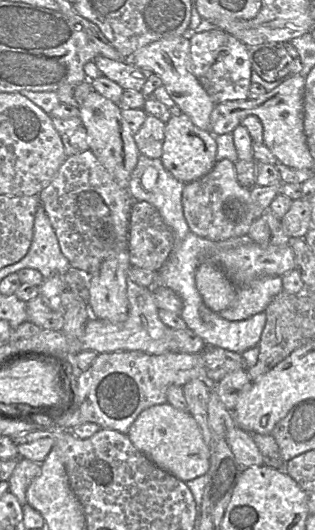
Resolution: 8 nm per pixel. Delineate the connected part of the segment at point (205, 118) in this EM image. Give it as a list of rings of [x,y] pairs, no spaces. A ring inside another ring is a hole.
[[[189,35],[165,38],[150,43],[137,50],[130,61],[134,65],[157,75],[182,113],[187,115],[198,128],[211,133],[210,115],[215,103],[190,69]]]

